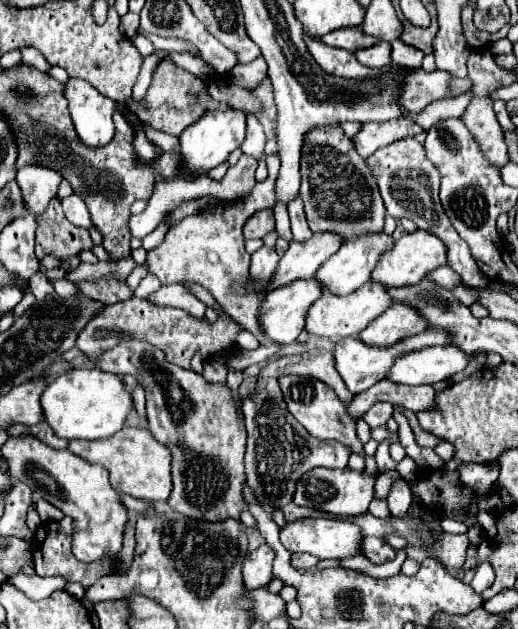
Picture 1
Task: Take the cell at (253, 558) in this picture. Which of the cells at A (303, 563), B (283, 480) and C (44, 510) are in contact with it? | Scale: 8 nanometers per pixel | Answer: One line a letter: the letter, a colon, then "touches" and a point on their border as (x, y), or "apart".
A: apart
B: apart
C: apart

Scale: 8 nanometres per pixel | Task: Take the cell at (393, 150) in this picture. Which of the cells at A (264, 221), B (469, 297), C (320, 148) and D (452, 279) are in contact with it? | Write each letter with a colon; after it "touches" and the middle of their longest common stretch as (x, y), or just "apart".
A: apart
B: touches (469, 287)
C: touches (377, 185)
D: touches (456, 272)

